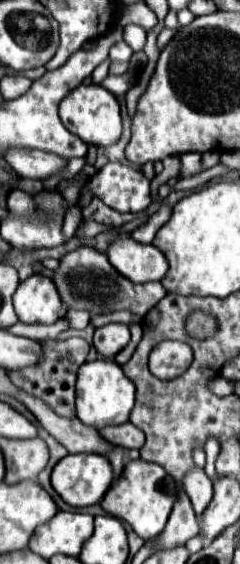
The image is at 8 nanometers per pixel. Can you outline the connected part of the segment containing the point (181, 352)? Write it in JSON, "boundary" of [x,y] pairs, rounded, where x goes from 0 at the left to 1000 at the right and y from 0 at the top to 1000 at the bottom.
{"boundary":[[[679,605],[625,626],[621,654],[667,674],[750,667],[804,638],[792,613],[746,605]]]}

